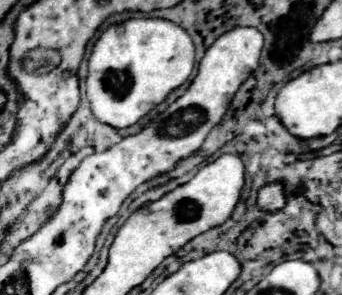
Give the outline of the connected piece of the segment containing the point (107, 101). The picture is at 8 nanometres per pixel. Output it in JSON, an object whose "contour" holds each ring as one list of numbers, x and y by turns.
{"contour":[[130,18,108,26,88,58,86,96,94,116,114,128,126,128,158,106,194,68,194,44,184,28,160,18]]}

